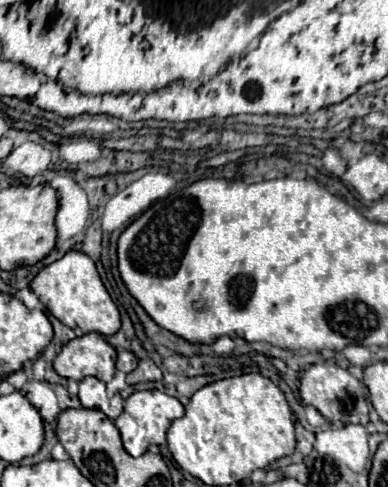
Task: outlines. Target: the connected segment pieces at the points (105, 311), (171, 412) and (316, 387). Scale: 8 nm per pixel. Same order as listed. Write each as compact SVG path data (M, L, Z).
M70 250L64 258L46 266L32 280L30 288L40 298L40 302L46 304L46 308L52 316L56 316L62 324L66 324L70 328L82 330L84 334L98 332L98 334L110 336L110 334L116 334L122 326L120 312L118 312L116 304L112 302L108 290L104 288L94 260L80 250Z
M146 390L146 392L134 392L124 402L124 412L114 420L114 424L120 430L126 452L132 456L142 456L148 448L166 442L166 430L180 416L184 416L184 406L180 404L180 400L160 390Z
M336 362L314 364L304 370L300 380L300 398L304 406L314 406L326 420L342 424L362 424L366 426L370 414L370 392L368 388L354 378L348 370L340 368Z

